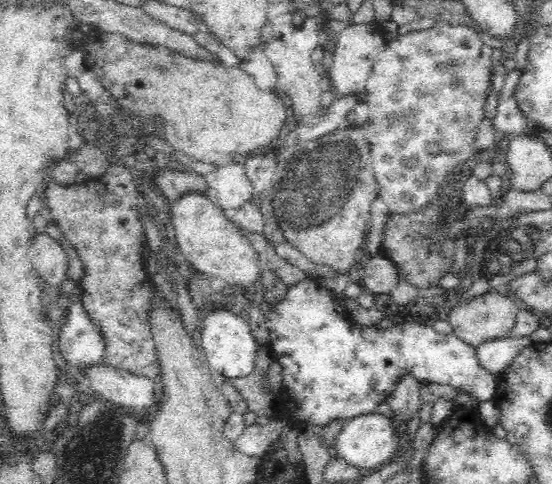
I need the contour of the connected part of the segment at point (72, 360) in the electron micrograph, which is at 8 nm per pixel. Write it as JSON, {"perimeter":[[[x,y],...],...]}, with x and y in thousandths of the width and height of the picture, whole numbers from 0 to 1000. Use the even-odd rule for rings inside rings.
{"perimeter":[[[149,624],[132,626],[125,634],[105,700],[105,721],[121,746],[125,767],[132,767],[121,771],[125,783],[139,771],[150,775],[149,767],[161,752],[183,748],[194,725],[190,690],[161,653]]]}

